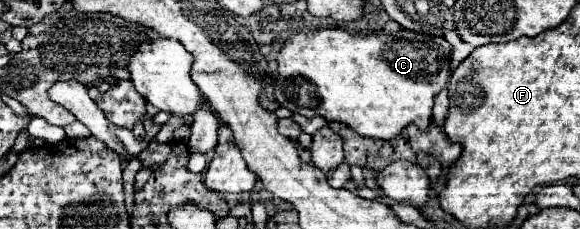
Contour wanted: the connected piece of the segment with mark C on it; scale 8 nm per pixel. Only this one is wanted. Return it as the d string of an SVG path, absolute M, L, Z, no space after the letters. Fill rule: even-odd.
M336 27L296 33L286 41L278 55L278 81L274 97L292 113L306 117L320 115L328 121L338 121L354 129L362 137L390 141L400 137L412 123L422 131L430 127L434 97L448 87L452 75L450 53L452 47L444 37L408 33L406 29L396 35L382 35L382 31L358 35Z

